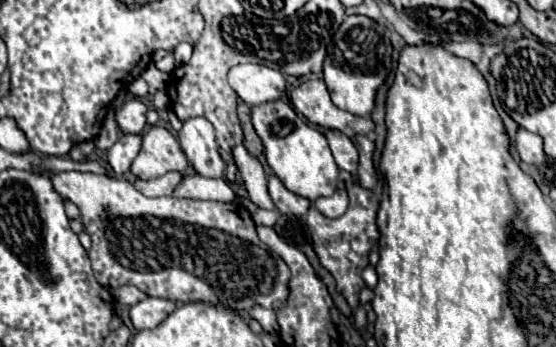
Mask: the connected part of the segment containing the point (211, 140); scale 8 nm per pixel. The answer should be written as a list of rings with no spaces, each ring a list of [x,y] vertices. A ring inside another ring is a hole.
[[[205,117],[189,119],[183,123],[183,129],[177,133],[179,145],[195,169],[203,177],[223,177],[225,163],[219,155],[219,145],[215,141],[215,131]]]

